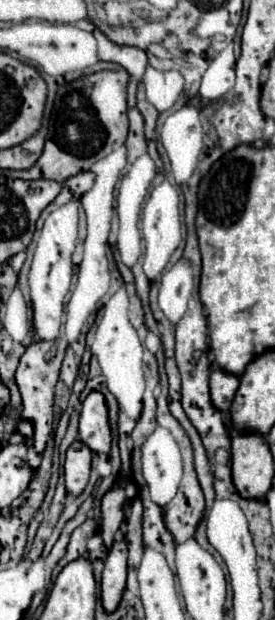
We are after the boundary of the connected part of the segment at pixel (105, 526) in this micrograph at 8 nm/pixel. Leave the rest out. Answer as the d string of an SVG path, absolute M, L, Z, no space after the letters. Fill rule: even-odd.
M123 487L109 489L105 493L103 501L101 501L101 511L103 511L103 517L101 517L101 537L103 537L103 543L107 547L113 545L113 537L115 537L119 525L123 523L127 505L129 505L129 499L125 497L125 489Z

